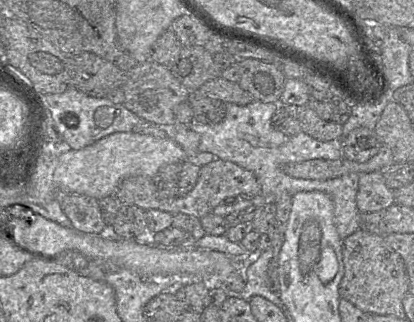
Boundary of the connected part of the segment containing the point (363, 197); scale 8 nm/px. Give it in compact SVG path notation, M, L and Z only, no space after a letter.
M381 171L359 174L357 208L360 212L385 210L395 203L394 191L387 186Z

